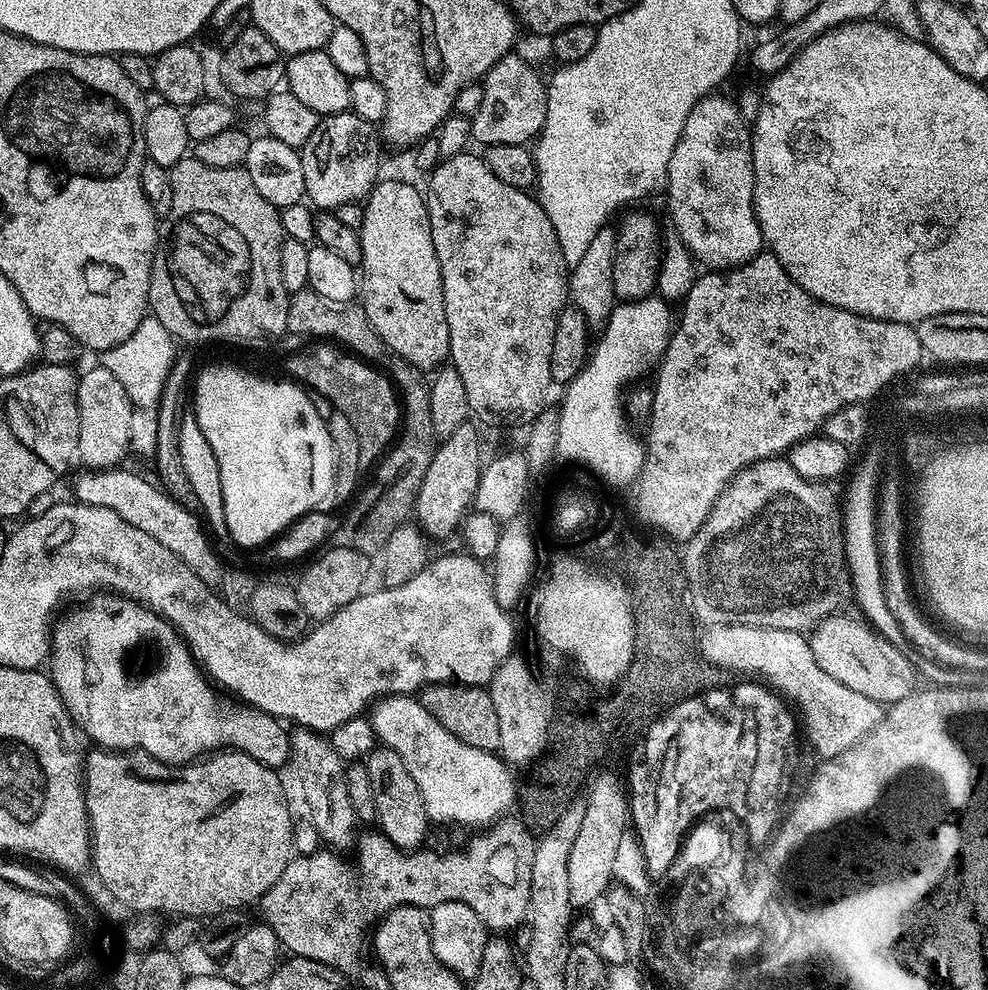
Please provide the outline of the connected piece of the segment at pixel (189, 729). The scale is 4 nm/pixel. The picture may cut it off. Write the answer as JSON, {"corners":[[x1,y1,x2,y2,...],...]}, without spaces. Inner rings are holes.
{"corners":[[104,594,99,598,93,599,92,605,89,608,84,608,80,612,73,614,69,620,64,621,60,629,55,629,54,637,50,642,50,665,52,664,52,672,50,671,50,679,56,685,56,691,64,700,64,707,68,709,72,719,79,731,85,737,89,736,92,740,97,740,97,745,100,745,106,750,139,750,148,752,154,758,158,758,164,764,187,764,197,758,203,757,205,754,211,753,213,750,239,750,247,754,250,758,260,760,267,768,281,769,287,762,288,756,291,753,291,746,289,744,290,732,281,721,276,717,266,714,261,708,253,708,245,706,243,703,236,702,236,705,230,706,223,704,222,701,216,698,217,689,210,683,209,677,202,671,199,663,188,651,188,645,180,639,179,632,168,623,167,620,162,619,161,616,154,612,148,611,143,604,135,600,126,600,123,597,118,597,114,594],[139,640,153,640,156,643,156,648,160,651,160,665,153,670,149,676,144,676,141,680,135,680,132,676,127,676,124,673,124,659,128,656,128,651,135,646]]}

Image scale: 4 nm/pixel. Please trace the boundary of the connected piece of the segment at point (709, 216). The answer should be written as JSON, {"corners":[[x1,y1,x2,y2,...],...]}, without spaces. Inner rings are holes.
{"corners":[[709,94,692,107,686,126,682,126,678,146,674,146,674,154,670,154,667,196,668,212,672,215,670,222,701,265,708,264,704,266,712,270,727,270,760,255,765,242,754,210,752,138,749,125,744,124,732,100,728,101,720,94]]}

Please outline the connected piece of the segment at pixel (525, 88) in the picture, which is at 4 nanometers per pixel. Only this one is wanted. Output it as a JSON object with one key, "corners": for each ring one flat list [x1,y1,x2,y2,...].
{"corners":[[509,54,494,62,494,66,482,78,482,106,478,106,476,113,470,117,472,138,477,145,527,145,535,141,544,128,548,101,545,77,540,77,522,57,516,55]]}

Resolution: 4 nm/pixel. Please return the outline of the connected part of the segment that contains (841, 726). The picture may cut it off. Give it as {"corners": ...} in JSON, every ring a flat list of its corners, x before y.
{"corners":[[723,622,717,624,717,628,709,627,699,637,698,648,703,659,720,670,729,668,732,672,753,672,753,677,767,682,781,697,787,698,796,708,800,707,798,712,802,717,803,727,804,724,808,727,808,740,812,743,813,750,817,752,817,754,815,753,817,757,833,760,838,754,854,747,861,738,870,735,884,719,885,709,878,702,856,693,855,690,850,690,850,686,842,686,842,682,838,682,838,678,830,678,830,674,826,674,826,670,822,670,822,666,818,666,818,662,814,662,814,650,805,633,774,630,762,626,746,626,745,624,725,624]]}

